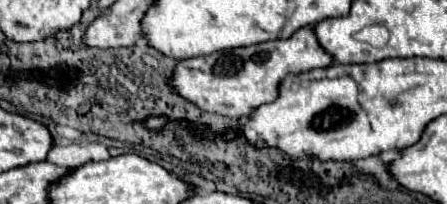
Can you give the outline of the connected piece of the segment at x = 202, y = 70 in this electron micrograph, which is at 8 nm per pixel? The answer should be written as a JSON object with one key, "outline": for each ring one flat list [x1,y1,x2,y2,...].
{"outline":[[314,27,298,29,290,39,266,41,250,47,238,47,232,51,218,51,206,57,184,59,178,63,172,75,172,87,184,99,192,101,204,111,242,119,252,115,260,105,278,99,280,83,288,73,298,75,312,69,326,69,334,65,334,57,320,45]]}

